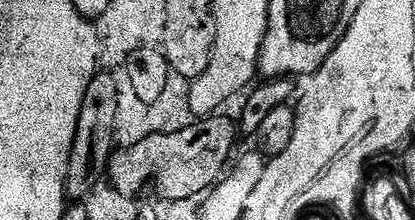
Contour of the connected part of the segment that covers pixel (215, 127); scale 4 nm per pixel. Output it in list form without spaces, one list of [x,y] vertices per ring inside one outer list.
[[[207,115],[192,120],[175,133],[155,133],[143,141],[114,152],[107,177],[116,191],[133,199],[149,181],[155,179],[158,196],[165,200],[202,198],[224,176],[223,168],[235,149],[237,125],[223,115]]]

